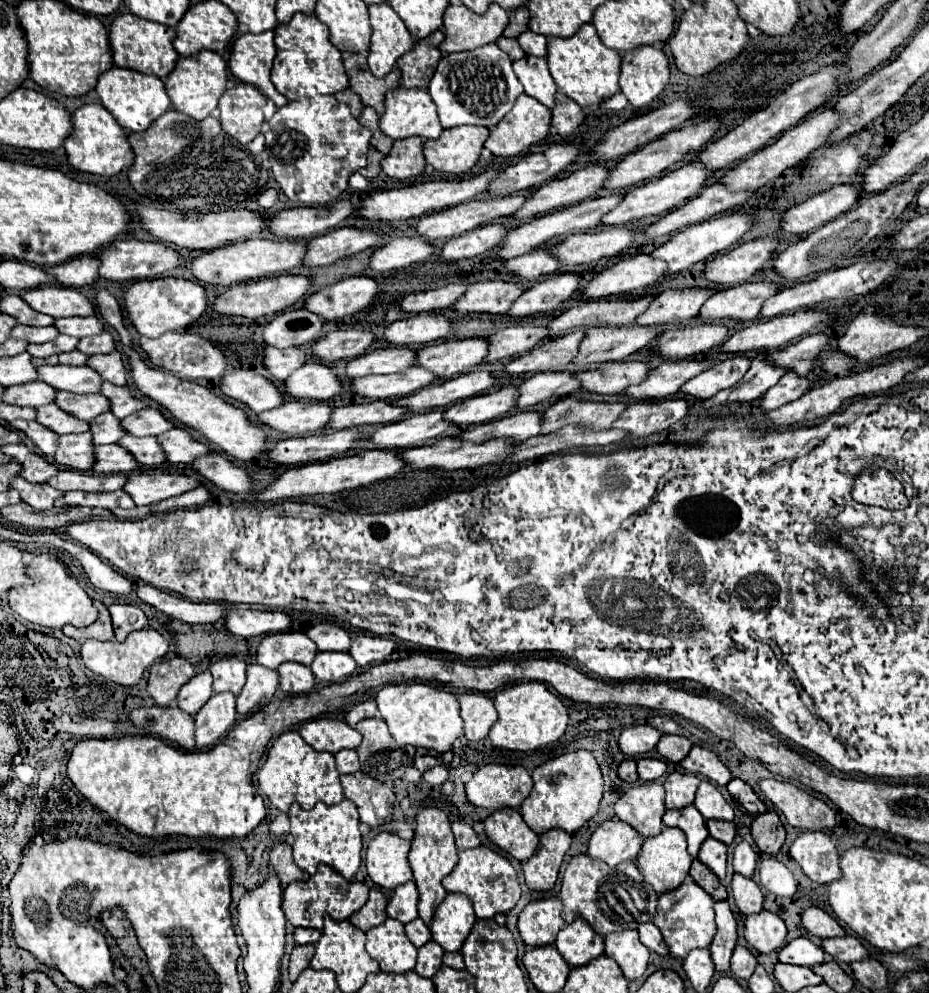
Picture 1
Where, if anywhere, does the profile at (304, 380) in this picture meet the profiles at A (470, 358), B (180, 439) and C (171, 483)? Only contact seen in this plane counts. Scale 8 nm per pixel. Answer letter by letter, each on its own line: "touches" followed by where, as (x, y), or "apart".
A: apart
B: apart
C: apart

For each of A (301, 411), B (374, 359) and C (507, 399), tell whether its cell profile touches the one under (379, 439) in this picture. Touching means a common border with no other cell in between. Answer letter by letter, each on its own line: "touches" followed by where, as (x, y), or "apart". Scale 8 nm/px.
A: apart
B: apart
C: touches (446, 419)

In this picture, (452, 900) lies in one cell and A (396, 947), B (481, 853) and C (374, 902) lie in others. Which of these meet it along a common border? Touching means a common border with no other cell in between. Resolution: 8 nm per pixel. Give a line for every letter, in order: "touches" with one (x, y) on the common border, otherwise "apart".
A: apart
B: touches (469, 901)
C: apart

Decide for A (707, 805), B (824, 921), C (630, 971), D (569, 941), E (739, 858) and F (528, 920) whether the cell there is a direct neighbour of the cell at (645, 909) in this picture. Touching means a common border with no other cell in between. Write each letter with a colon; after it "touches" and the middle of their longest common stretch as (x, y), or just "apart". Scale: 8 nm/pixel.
A: apart
B: apart
C: touches (620, 930)
D: touches (587, 923)
E: apart
F: touches (561, 910)

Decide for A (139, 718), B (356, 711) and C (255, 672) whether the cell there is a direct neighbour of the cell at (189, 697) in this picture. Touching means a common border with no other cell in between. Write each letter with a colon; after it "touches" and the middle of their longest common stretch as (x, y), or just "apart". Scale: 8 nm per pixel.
A: touches (183, 710)
B: apart
C: apart

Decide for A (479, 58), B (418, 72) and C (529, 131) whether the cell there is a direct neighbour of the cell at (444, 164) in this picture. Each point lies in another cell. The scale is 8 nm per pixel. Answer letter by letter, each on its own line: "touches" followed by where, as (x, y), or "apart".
A: touches (468, 124)
B: apart
C: touches (487, 138)

